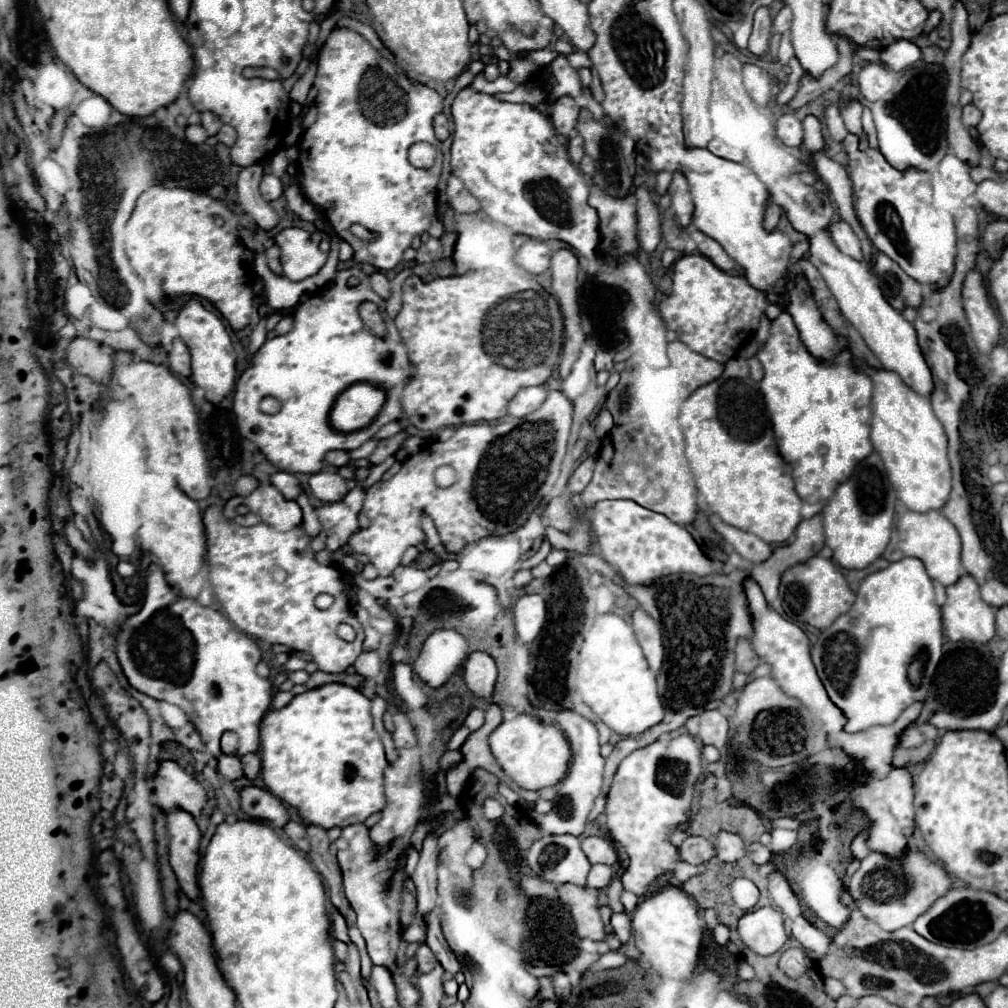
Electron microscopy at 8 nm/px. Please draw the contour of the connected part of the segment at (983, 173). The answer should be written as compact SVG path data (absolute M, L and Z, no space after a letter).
M976 166L976 168L972 168L970 170L970 176L972 176L972 180L976 182L976 184L980 184L980 182L984 182L984 180L1000 180L1002 176L996 172L996 170L990 170L990 168L982 168L982 166Z

